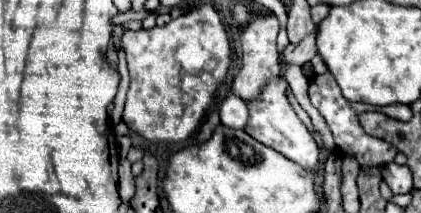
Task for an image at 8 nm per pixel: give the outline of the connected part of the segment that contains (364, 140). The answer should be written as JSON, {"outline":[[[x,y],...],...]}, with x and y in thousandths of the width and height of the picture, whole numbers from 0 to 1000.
{"outline":[[[772,338],[762,357],[743,357],[739,385],[734,385],[734,460],[739,460],[739,488],[758,516],[758,535],[772,554],[786,629],[791,629],[791,657],[796,657],[796,685],[805,695],[805,723],[834,723],[843,732],[848,770],[853,779],[914,779],[924,761],[933,761],[933,742],[943,732],[943,704],[938,685],[900,657],[900,648],[886,648],[876,629],[862,629],[862,601],[853,592],[853,526],[862,516],[886,516],[881,488],[834,488],[824,460],[815,460],[796,366]]]}

